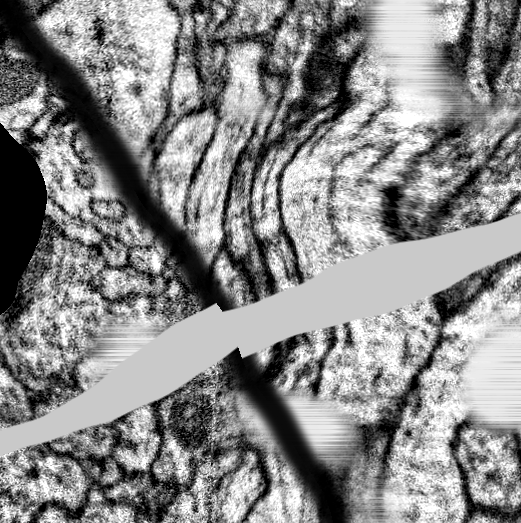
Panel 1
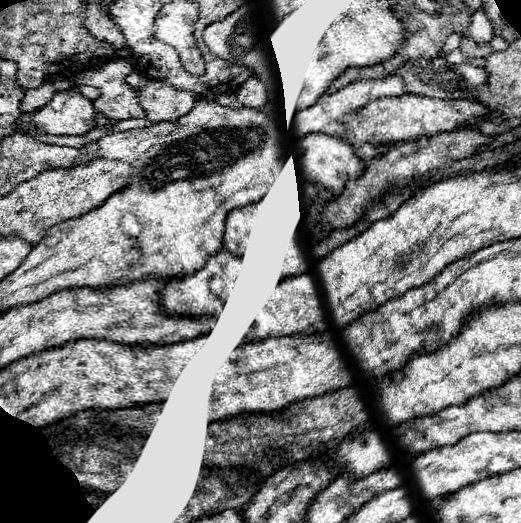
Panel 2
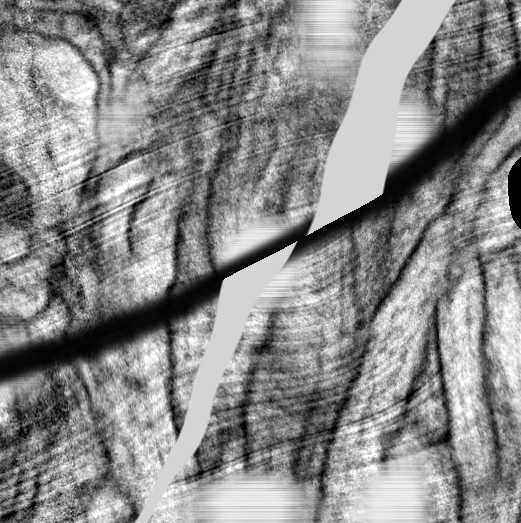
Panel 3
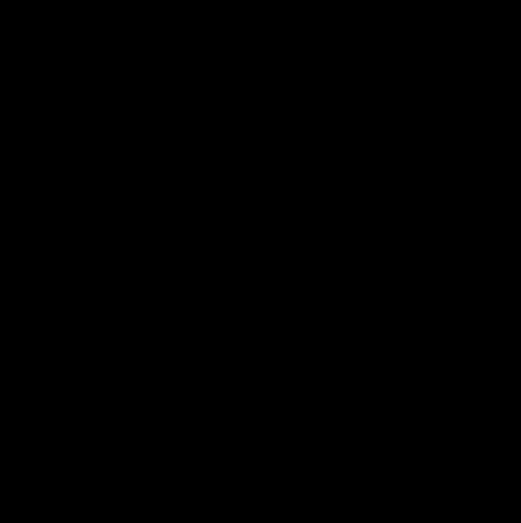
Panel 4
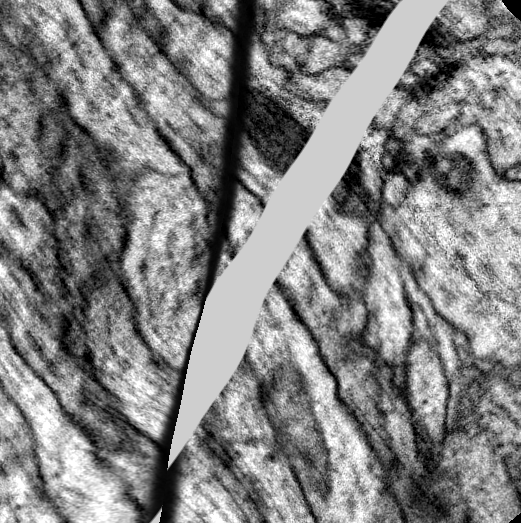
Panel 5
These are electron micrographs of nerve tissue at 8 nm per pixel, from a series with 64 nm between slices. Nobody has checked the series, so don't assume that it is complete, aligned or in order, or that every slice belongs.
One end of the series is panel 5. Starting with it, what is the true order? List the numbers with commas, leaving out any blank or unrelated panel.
5, 2, 3, 1

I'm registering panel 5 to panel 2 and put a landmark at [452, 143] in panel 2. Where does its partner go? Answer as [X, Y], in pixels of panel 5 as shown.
[404, 438]

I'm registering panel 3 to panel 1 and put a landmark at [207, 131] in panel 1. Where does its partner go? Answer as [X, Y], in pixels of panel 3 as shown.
[139, 177]

